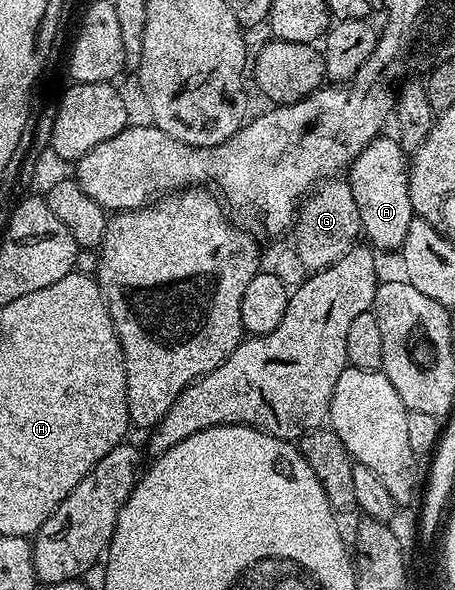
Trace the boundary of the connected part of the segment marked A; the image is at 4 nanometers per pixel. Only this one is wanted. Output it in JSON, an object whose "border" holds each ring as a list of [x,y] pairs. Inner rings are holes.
{"border":[[[379,136],[356,158],[347,171],[346,180],[352,188],[357,211],[360,212],[362,231],[369,237],[373,249],[399,251],[415,218],[411,204],[409,165],[406,152],[395,137]]]}

